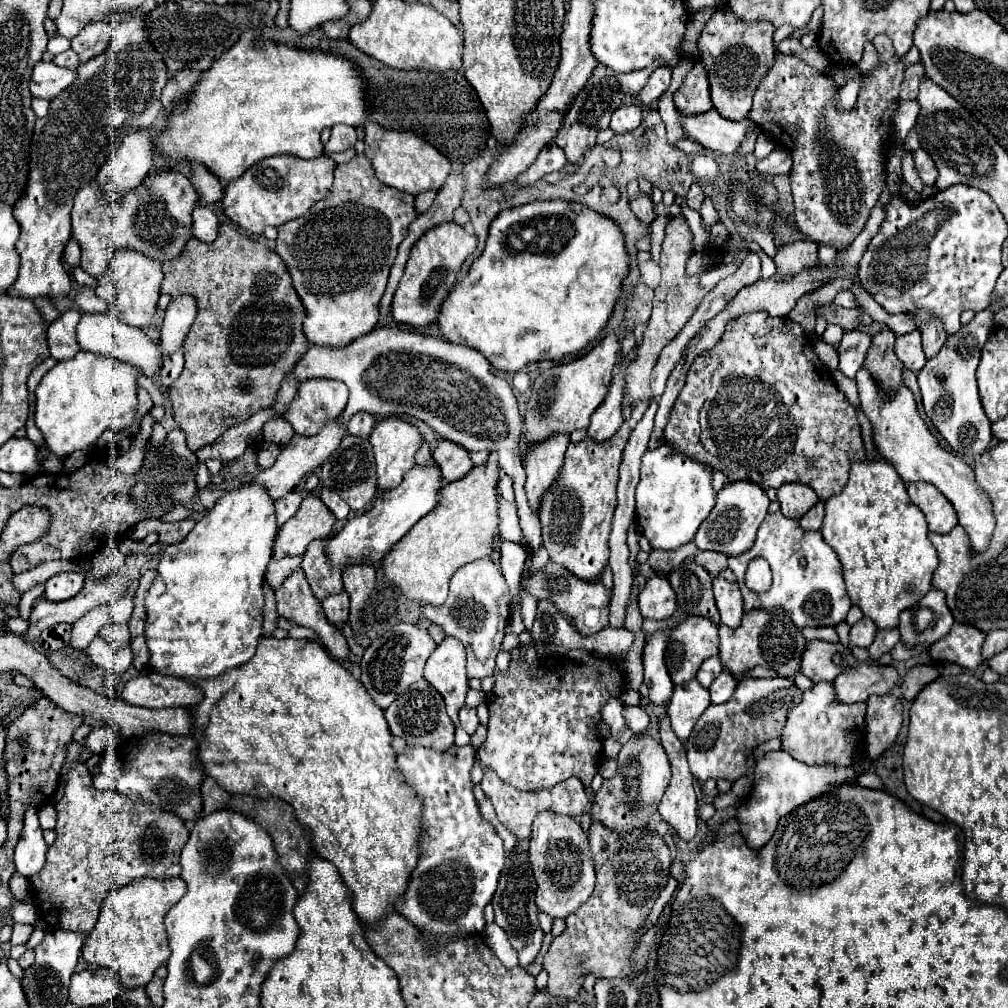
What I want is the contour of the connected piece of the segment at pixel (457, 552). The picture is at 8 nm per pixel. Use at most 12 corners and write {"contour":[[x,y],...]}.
{"contour":[[498,462],[446,484],[384,556],[406,600],[444,604],[490,556]]}

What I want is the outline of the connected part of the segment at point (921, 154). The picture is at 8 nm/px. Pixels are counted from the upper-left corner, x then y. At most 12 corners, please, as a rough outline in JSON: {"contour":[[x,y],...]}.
{"contour":[[922,148],[912,152],[924,184],[936,182],[936,166]]}

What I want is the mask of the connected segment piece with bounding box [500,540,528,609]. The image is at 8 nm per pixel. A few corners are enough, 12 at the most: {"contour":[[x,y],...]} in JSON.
{"contour":[[502,540],[502,573],[512,594],[511,606],[520,609],[520,574],[528,552]]}

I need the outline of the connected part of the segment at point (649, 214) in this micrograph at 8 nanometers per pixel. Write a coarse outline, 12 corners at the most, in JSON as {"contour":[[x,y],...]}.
{"contour":[[644,192],[630,200],[630,208],[644,224],[656,216],[652,198]]}

